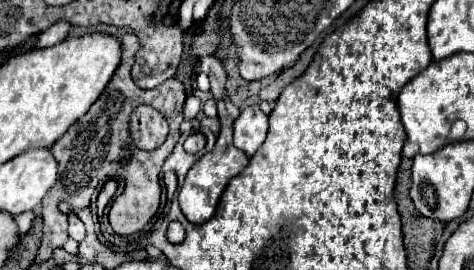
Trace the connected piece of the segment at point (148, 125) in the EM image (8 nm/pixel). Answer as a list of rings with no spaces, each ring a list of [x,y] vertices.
[[[141,104],[130,116],[130,135],[138,149],[156,149],[168,135],[166,119],[151,106]]]

